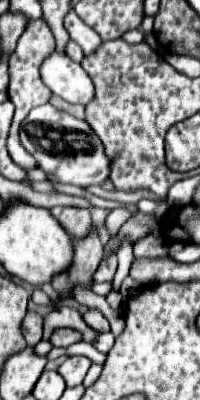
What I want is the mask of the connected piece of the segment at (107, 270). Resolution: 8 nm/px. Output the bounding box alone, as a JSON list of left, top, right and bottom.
[94,256,118,282]

